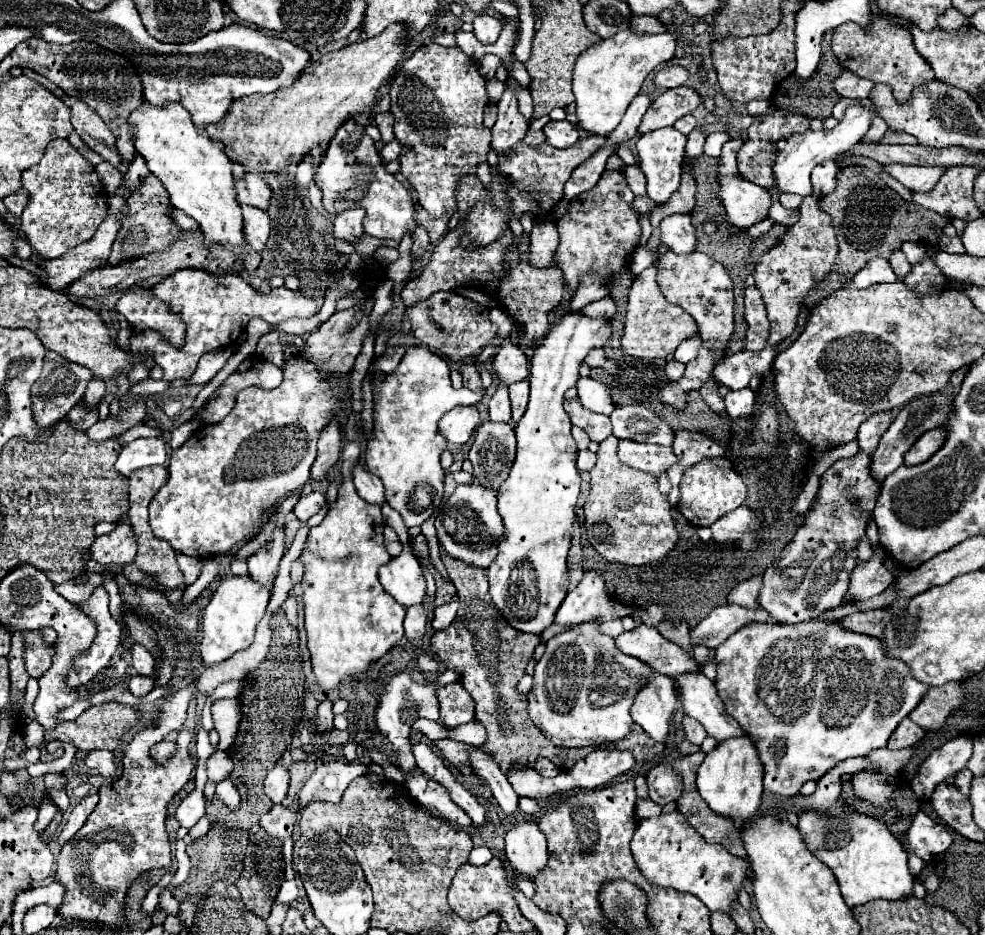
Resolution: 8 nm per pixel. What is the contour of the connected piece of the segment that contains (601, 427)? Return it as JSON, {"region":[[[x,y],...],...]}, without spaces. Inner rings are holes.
{"region":[[[578,397],[564,399],[564,409],[568,411],[572,423],[578,425],[580,429],[584,429],[592,441],[600,443],[600,441],[604,441],[612,433],[610,417],[598,415],[598,413],[592,413],[592,411],[586,411],[582,407],[582,403],[580,403]]]}

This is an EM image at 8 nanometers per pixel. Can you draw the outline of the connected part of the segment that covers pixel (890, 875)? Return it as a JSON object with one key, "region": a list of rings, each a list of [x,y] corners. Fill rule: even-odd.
{"region":[[[834,803],[824,815],[804,811],[798,819],[798,831],[806,847],[834,871],[848,907],[864,905],[874,899],[904,899],[910,895],[914,877],[908,869],[906,851],[886,825],[842,803]]]}

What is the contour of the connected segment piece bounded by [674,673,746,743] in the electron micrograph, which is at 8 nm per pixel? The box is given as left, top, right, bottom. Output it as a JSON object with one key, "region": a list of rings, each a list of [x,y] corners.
{"region":[[[684,673],[674,677],[674,681],[684,701],[684,713],[702,723],[706,733],[714,737],[716,743],[746,735],[738,721],[724,711],[714,682],[708,681],[702,673]]]}

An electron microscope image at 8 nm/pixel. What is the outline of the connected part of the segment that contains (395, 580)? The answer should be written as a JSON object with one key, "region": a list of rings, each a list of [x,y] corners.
{"region":[[[406,547],[398,557],[380,567],[380,583],[402,607],[420,605],[426,597],[426,581],[414,553]]]}

